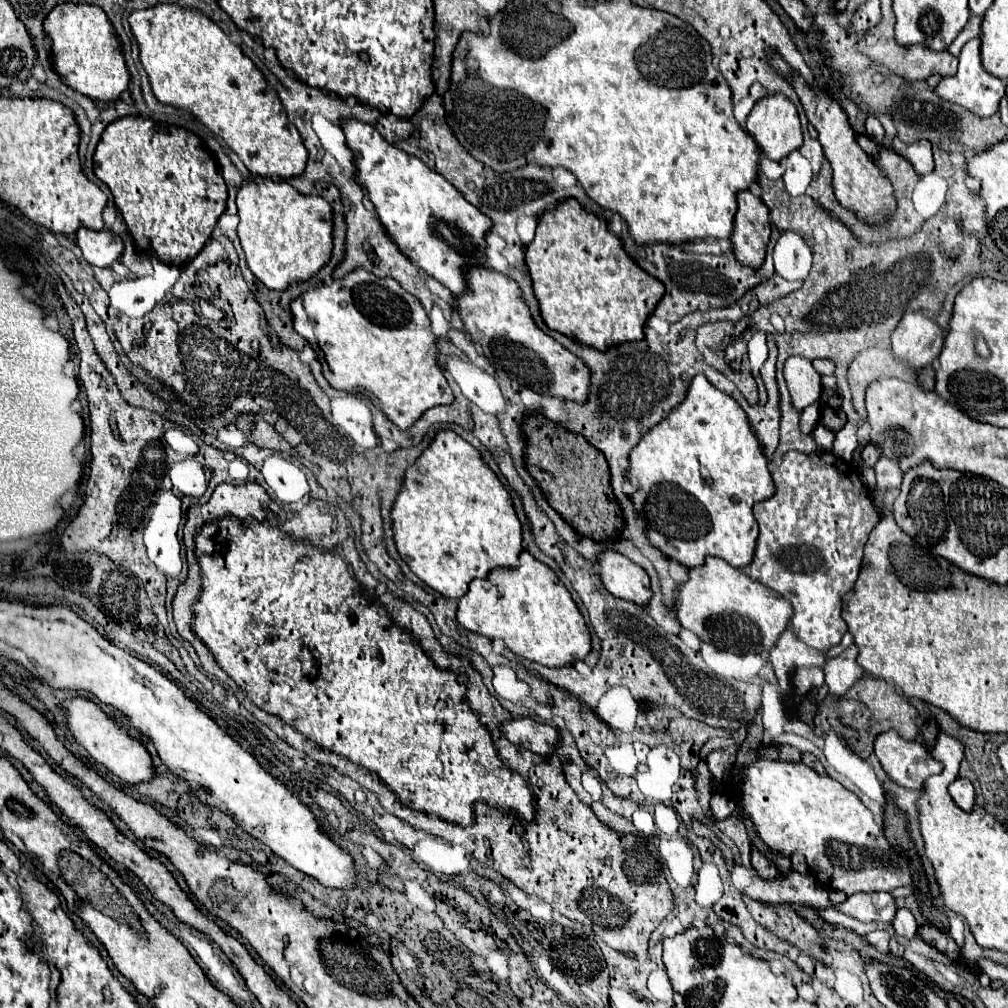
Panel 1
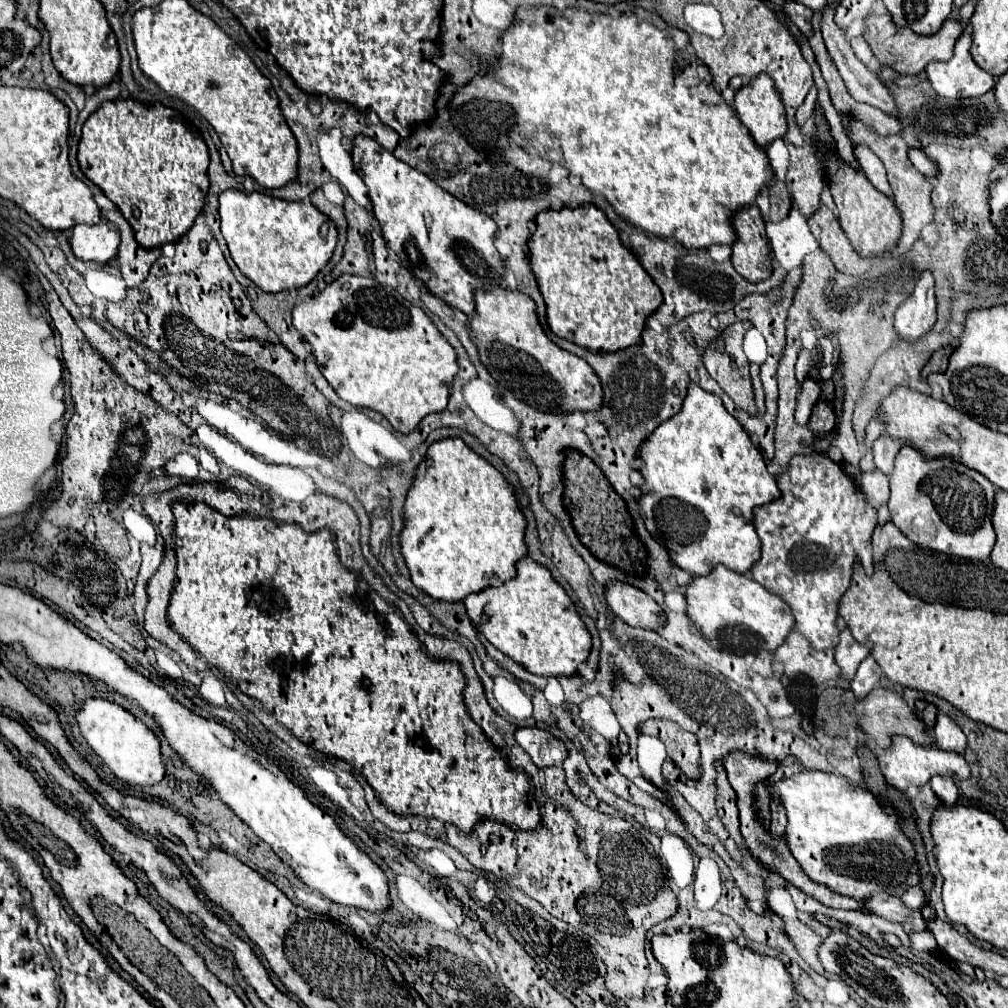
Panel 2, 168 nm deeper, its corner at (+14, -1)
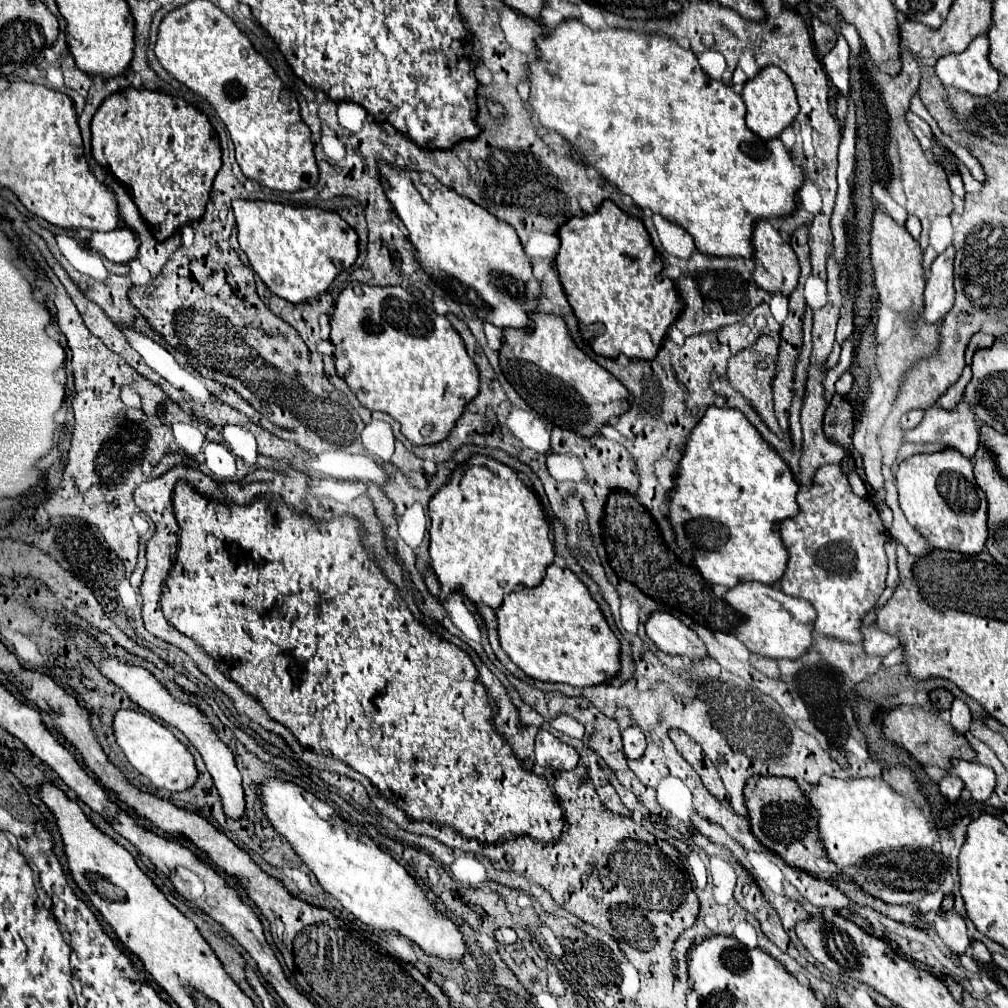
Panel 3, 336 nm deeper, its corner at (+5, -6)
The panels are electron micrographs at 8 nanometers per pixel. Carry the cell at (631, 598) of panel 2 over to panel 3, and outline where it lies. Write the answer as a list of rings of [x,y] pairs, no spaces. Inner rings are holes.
[[[653,612],[645,628],[647,628],[647,636],[665,654],[687,656],[693,660],[707,656],[703,640],[669,612]]]

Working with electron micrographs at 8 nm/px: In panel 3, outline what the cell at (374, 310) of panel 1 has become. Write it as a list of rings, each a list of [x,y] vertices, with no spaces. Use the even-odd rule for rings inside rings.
[[[351,282],[347,284],[347,288],[339,294],[337,302],[335,302],[335,314],[331,316],[331,342],[335,344],[335,366],[337,372],[347,380],[347,384],[351,386],[351,390],[357,394],[359,402],[369,408],[369,410],[379,410],[379,412],[387,412],[391,418],[395,418],[401,424],[401,432],[403,436],[407,436],[407,440],[415,446],[425,446],[425,444],[437,444],[441,440],[445,440],[451,432],[451,428],[455,426],[455,422],[459,420],[459,416],[463,414],[465,406],[479,394],[479,368],[475,366],[475,362],[469,358],[467,350],[465,350],[465,342],[461,340],[459,332],[451,326],[451,322],[445,316],[435,314],[435,310],[423,302],[417,302],[413,294],[409,294],[405,288],[401,286],[367,286],[367,284],[359,284],[359,282]]]

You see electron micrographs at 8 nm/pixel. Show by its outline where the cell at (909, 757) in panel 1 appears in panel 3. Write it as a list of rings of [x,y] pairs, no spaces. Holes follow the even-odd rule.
[[[953,760],[953,768],[949,772],[963,780],[965,788],[971,792],[973,800],[977,800],[977,802],[985,802],[993,794],[995,784],[997,784],[995,772],[977,762]]]

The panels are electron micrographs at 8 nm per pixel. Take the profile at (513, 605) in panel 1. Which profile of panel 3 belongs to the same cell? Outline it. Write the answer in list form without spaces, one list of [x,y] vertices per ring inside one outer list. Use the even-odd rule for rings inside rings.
[[[551,564],[539,586],[507,594],[503,598],[503,606],[497,608],[497,622],[499,622],[501,648],[533,680],[563,682],[569,686],[585,688],[585,686],[599,686],[611,680],[613,676],[617,676],[621,668],[621,644],[617,636],[609,628],[599,604],[593,600],[587,586],[567,566],[559,568]]]

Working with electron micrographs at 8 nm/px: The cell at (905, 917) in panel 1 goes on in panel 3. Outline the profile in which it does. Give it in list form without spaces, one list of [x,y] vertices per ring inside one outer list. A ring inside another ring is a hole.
[[[940,910],[934,928],[937,934],[945,940],[945,944],[951,948],[951,952],[955,952],[955,954],[965,954],[967,948],[971,946],[965,920],[957,912],[943,912]]]

